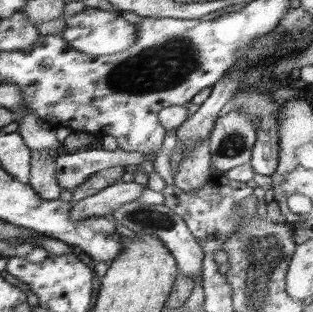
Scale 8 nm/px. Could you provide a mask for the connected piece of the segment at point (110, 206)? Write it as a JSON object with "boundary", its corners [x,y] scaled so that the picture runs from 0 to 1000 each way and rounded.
{"boundary":[[[387,580],[361,590],[361,596],[342,596],[323,615],[297,622],[297,628],[233,647],[230,699],[342,696],[367,667],[380,667],[387,654],[438,641],[444,625],[457,619],[457,606],[463,606],[463,596],[431,580]]]}

